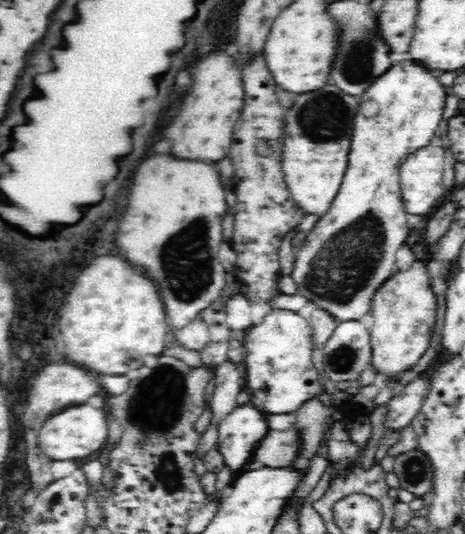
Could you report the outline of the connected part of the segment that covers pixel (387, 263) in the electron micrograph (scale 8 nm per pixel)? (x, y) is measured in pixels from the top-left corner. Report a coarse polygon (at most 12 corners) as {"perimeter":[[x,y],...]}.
{"perimeter":[[395,62],[366,90],[342,186],[295,250],[297,295],[372,310],[406,243],[400,166],[448,94]]}

